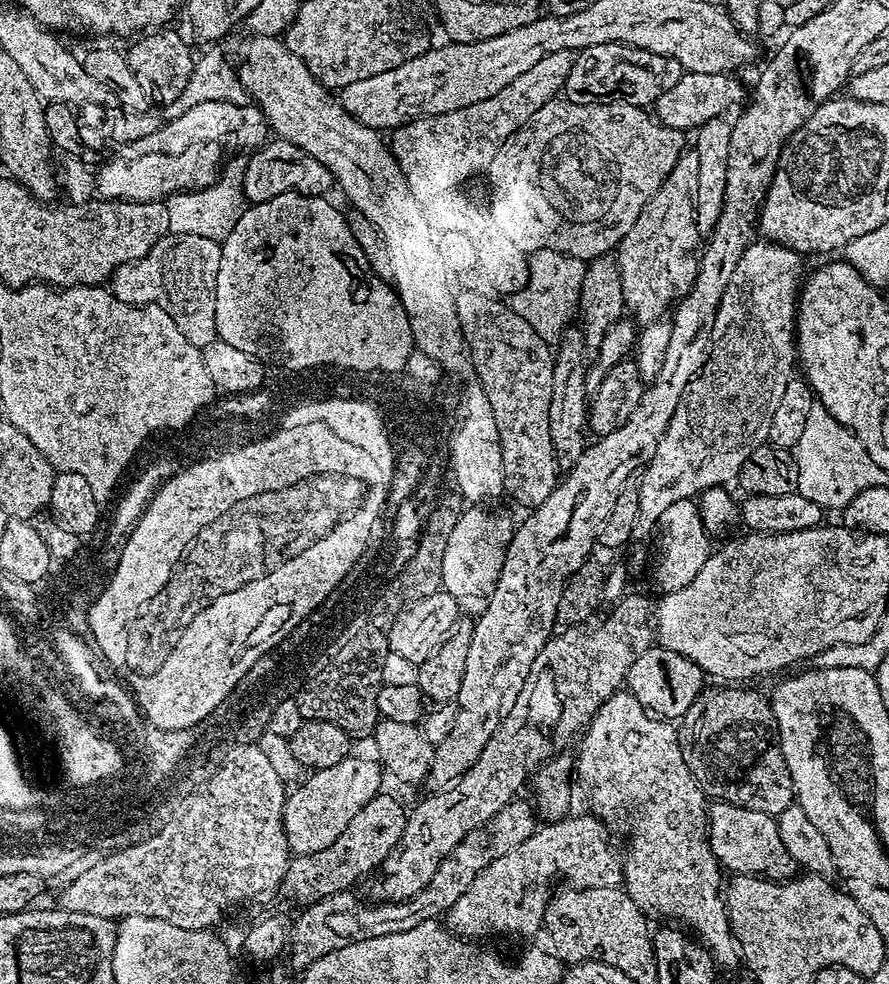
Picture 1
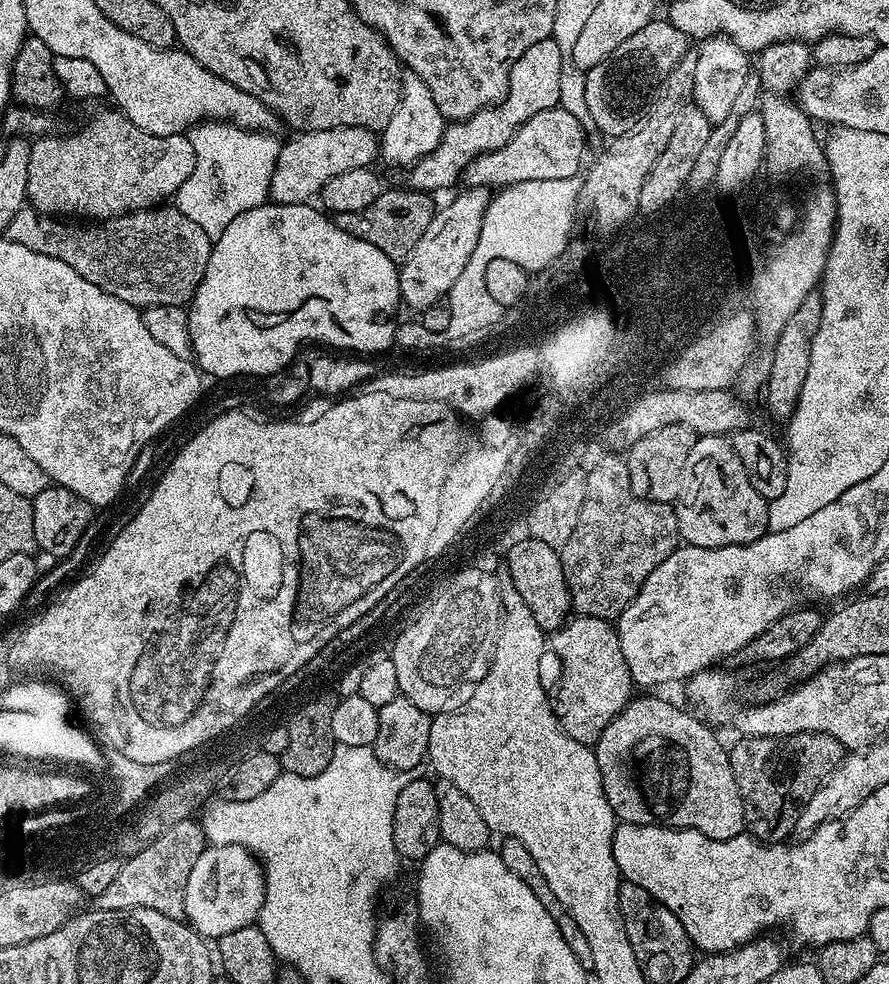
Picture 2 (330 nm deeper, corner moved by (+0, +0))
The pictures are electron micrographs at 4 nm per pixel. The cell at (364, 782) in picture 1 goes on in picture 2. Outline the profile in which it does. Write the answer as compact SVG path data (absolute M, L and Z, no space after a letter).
M213 844L198 854L198 862L186 878L184 920L199 936L216 942L233 930L252 928L260 919L263 901L263 863L241 844Z

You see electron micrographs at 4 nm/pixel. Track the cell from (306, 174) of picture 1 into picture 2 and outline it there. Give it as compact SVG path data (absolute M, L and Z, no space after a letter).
M549 38L534 42L534 46L530 46L530 50L526 50L526 54L522 54L510 70L512 85L508 87L508 95L500 103L478 110L478 114L470 118L449 123L439 146L411 166L411 187L429 194L436 194L439 188L450 187L455 180L463 177L474 158L506 146L506 142L510 142L510 138L514 138L517 130L534 118L534 114L557 107L560 102L560 71L565 62L566 54L556 40Z

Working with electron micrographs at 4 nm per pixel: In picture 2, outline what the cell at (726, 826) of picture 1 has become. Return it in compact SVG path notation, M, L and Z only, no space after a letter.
M656 694L640 695L629 700L628 705L612 719L610 726L606 726L606 730L602 730L602 734L596 739L594 745L598 770L602 774L602 790L606 794L606 802L610 802L612 812L616 816L617 821L625 824L659 824L665 828L689 828L695 832L706 834L706 838L711 840L729 840L741 835L746 828L744 803L742 802L742 794L738 790L738 782L734 778L732 763L728 760L729 749L726 747L726 744L724 748L723 742L703 724L705 721L699 715L693 714L691 711L688 711L689 713L683 712L678 705L652 696Z

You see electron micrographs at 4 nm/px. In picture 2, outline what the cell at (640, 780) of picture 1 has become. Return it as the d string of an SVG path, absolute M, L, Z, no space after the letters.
M577 615L569 619L560 631L551 633L550 648L551 651L552 648L556 651L556 656L560 659L560 689L557 690L556 696L554 692L554 711L556 720L560 723L560 729L571 740L589 746L595 745L602 730L610 726L612 719L628 705L629 700L634 696L632 676L628 673L628 667L622 658L622 646L618 642L616 629L607 620Z

